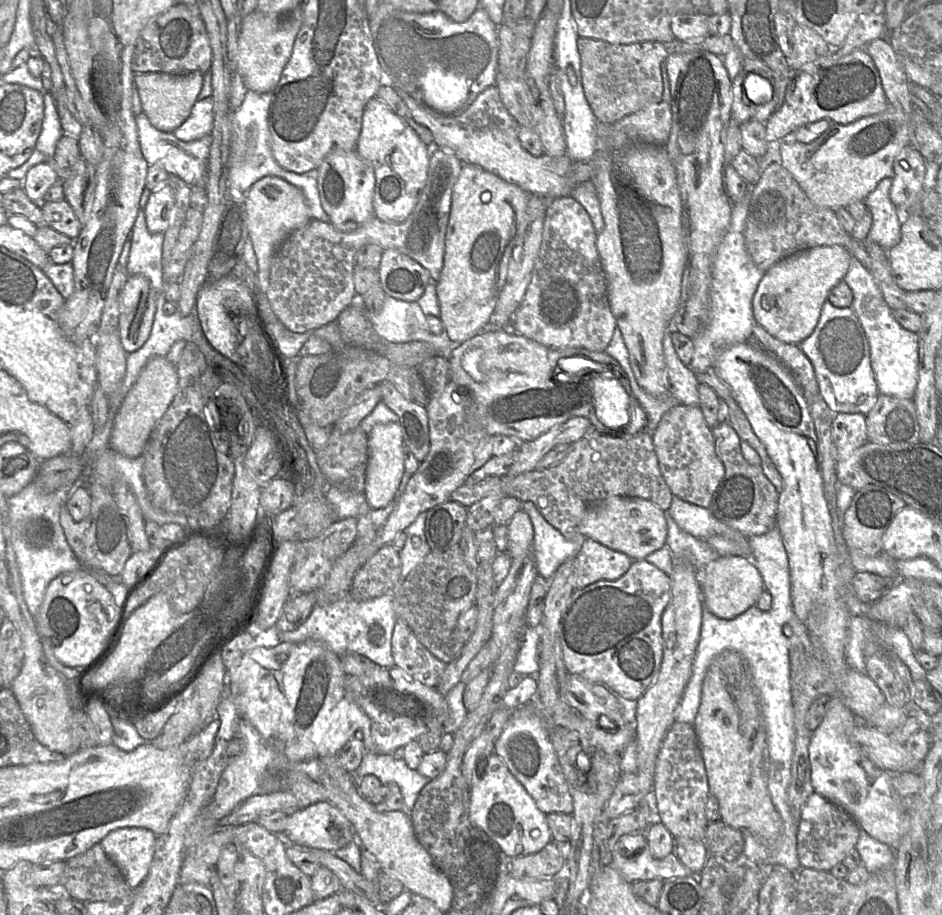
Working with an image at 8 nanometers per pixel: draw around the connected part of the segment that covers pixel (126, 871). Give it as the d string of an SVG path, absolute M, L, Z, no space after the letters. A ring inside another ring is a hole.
M142 827L118 828L107 834L101 845L122 871L132 889L146 878L155 853L158 836Z

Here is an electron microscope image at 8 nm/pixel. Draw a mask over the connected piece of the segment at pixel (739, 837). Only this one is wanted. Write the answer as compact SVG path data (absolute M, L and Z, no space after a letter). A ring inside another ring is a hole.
M719 820L708 824L705 843L709 853L733 861L743 854L745 841L741 830L732 828Z

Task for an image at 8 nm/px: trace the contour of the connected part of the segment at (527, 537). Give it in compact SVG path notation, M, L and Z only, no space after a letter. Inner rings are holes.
M519 510L508 523L507 553L511 559L523 558L532 552L534 530L529 515Z

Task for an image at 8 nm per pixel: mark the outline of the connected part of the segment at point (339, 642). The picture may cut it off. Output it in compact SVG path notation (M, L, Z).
M386 594L367 601L357 601L348 596L325 606L315 606L306 621L294 631L280 634L280 642L319 642L337 655L357 653L381 667L394 667L392 635L396 622L393 595Z

